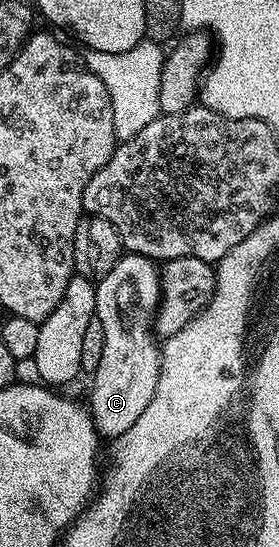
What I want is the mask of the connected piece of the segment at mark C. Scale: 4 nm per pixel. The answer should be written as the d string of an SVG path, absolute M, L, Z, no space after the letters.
M126 252L96 287L95 312L104 328L104 356L100 356L100 368L89 379L88 409L99 435L117 440L140 420L156 396L162 355L152 327L162 298L162 279L154 259Z

